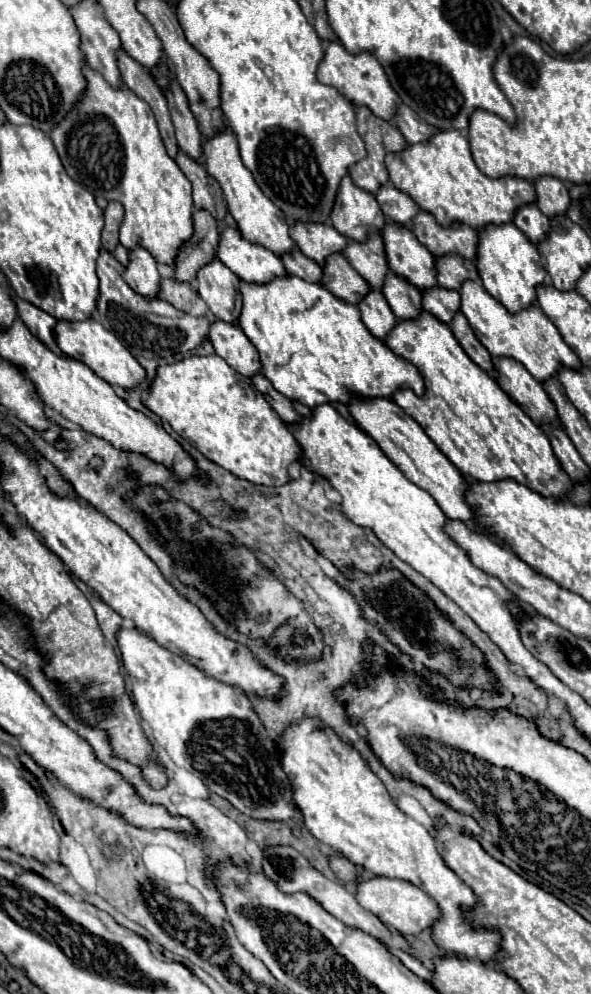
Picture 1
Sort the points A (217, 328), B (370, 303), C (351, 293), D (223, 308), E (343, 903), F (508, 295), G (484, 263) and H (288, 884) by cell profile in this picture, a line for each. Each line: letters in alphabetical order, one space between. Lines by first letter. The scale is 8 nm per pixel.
A
B
C
D
E H
F G

